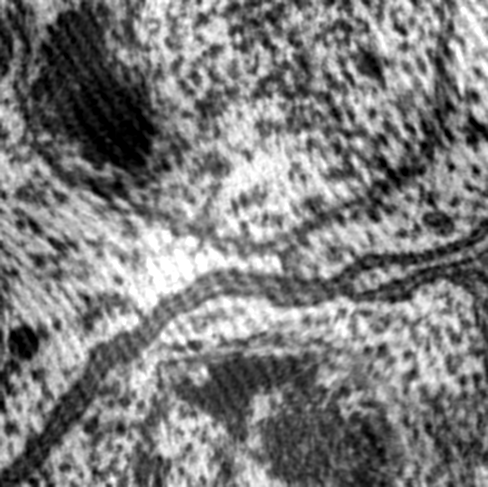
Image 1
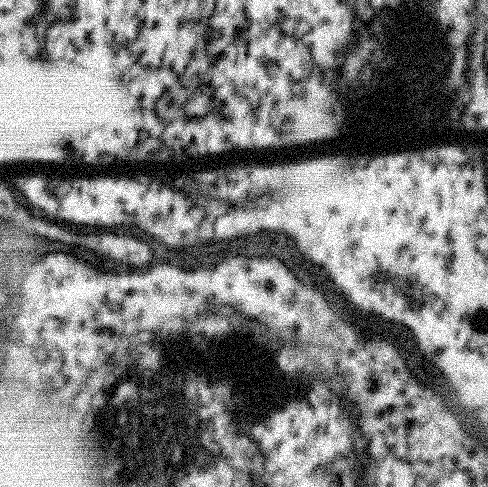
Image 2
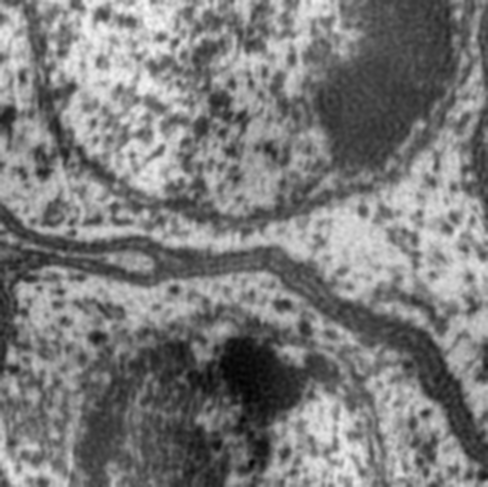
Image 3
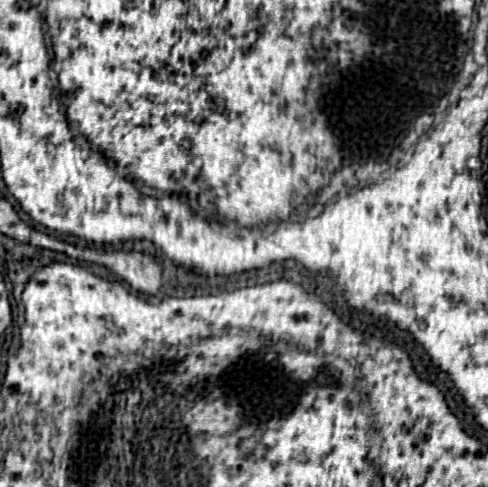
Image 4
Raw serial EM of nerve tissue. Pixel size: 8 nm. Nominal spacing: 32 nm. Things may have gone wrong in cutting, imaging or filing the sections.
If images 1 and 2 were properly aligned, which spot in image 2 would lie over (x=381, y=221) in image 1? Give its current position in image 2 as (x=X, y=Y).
(x=112, y=185)

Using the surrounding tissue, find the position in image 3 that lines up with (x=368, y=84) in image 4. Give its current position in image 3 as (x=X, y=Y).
(x=364, y=80)

